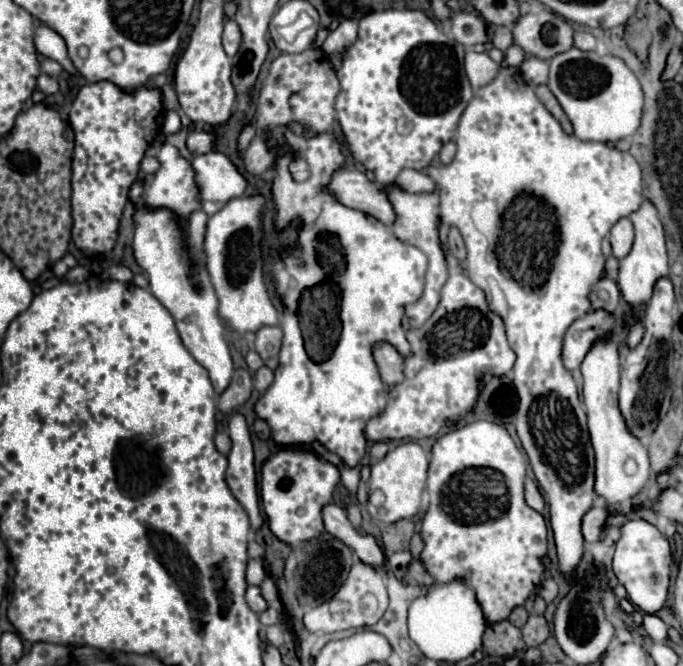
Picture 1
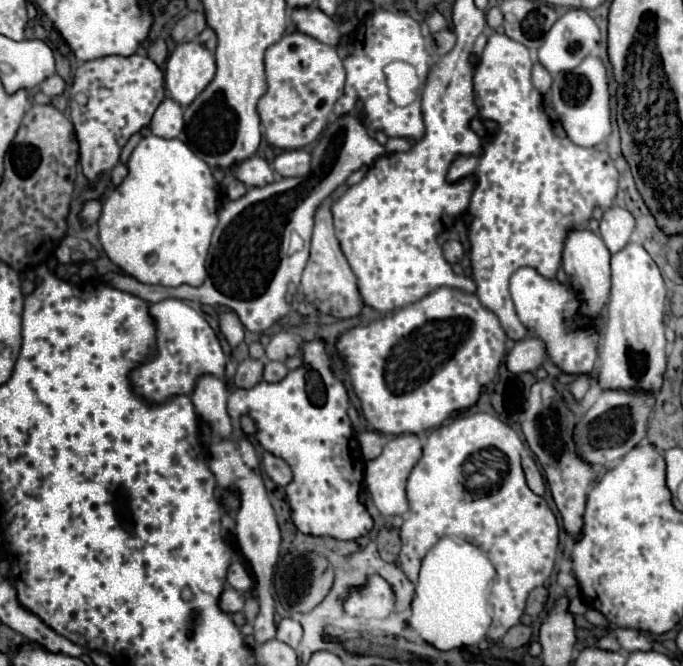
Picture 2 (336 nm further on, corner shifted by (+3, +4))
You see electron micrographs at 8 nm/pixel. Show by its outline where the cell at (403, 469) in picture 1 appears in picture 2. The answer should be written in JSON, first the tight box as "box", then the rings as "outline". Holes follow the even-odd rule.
{"box":[366,434,422,516],"outline":[[[404,434],[392,438],[382,454],[374,460],[366,462],[366,488],[372,496],[374,506],[380,510],[382,516],[396,516],[396,514],[406,514],[408,512],[408,498],[406,498],[406,480],[410,470],[416,466],[416,462],[422,456],[422,440],[416,434]]]}

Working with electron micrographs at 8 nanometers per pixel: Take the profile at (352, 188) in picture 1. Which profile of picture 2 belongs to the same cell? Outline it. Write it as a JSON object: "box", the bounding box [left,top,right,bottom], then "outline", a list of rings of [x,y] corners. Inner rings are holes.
{"box":[274,150,312,178],"outline":[[[290,150],[290,152],[282,152],[274,160],[274,170],[284,178],[306,176],[310,172],[310,162],[312,156],[306,150]]]}

